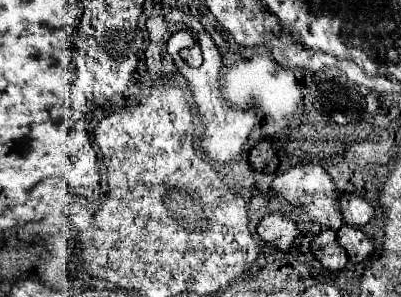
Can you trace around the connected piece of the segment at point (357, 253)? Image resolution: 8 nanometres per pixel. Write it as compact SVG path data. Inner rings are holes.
M343 225L339 231L337 231L337 237L339 237L339 243L345 247L349 259L353 263L361 263L363 259L371 257L373 253L373 241L363 233L359 231L357 227L347 227Z

